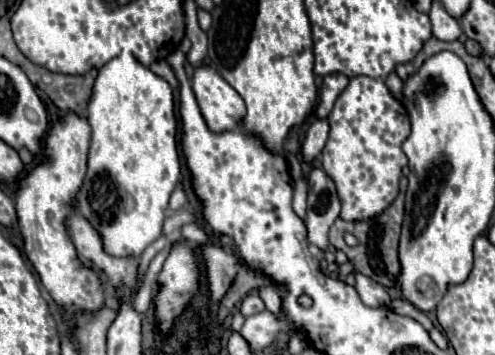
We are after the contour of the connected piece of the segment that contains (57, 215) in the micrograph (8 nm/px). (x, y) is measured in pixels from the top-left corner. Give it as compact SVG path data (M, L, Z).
M66 113L50 131L44 143L46 161L26 175L16 195L18 225L24 235L24 251L40 275L50 297L64 307L66 315L74 311L100 309L104 305L104 287L98 271L86 267L68 237L64 219L76 211L78 187L86 175L86 157L90 143L90 123L84 115Z

